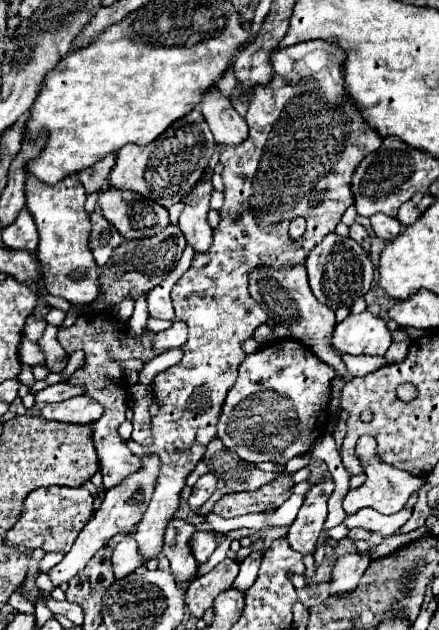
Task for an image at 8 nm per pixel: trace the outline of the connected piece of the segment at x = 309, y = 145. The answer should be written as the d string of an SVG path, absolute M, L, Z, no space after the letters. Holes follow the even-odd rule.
M305 41L289 49L275 49L271 53L273 79L267 85L255 85L247 97L245 121L249 125L249 135L239 145L217 145L219 161L223 163L223 185L225 185L225 203L221 207L221 221L215 227L215 241L209 253L195 255L191 267L181 275L171 291L175 319L185 321L189 327L189 339L185 341L183 359L161 371L153 379L153 393L161 399L161 411L151 419L151 445L127 441L127 447L133 455L159 455L161 471L157 487L149 509L145 511L137 531L137 547L143 559L157 557L161 553L161 539L165 533L165 523L175 515L179 507L179 495L185 487L189 471L201 461L207 443L217 435L217 419L225 401L229 387L237 379L237 367L245 359L241 343L253 335L253 331L267 321L265 311L251 299L247 291L247 277L255 265L297 265L307 259L309 251L335 229L341 221L345 209L353 203L351 193L351 175L365 155L375 151L381 145L381 137L361 119L357 107L347 99L343 91L343 61L345 55L335 43L327 41ZM239 217L237 223L233 219ZM295 217L307 219L307 231L301 239L289 237L289 223Z

